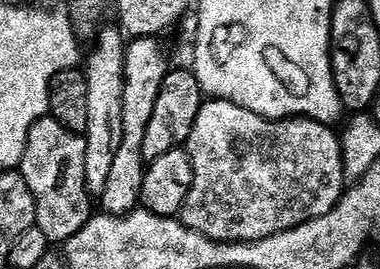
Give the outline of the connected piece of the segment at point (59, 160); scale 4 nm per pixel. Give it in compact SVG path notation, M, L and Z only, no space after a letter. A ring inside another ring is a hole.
M44 116L30 128L20 172L34 196L35 226L47 236L50 243L70 241L72 235L76 235L76 231L80 231L80 227L84 227L90 221L92 210L90 210L90 185L86 182L86 156L88 150L85 136L70 133L64 127L60 127L60 123L56 123L53 117Z

